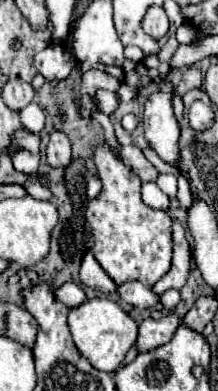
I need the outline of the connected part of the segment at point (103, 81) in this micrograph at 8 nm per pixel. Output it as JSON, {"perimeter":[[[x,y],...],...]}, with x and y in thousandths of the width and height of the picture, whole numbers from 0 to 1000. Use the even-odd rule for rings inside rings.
{"perimeter":[[[404,179],[376,189],[376,292],[385,297],[422,297],[422,276],[413,276],[413,240],[440,230],[541,230],[550,225],[550,205],[532,205],[523,194],[495,194],[486,184],[459,179]]]}

